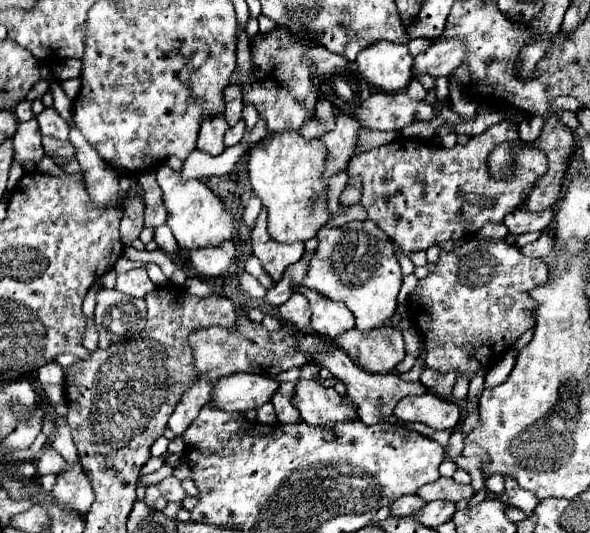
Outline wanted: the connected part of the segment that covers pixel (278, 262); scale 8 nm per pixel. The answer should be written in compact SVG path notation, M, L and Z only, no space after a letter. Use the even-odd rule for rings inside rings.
M262 208L256 218L256 224L250 232L252 252L262 262L262 266L270 274L270 278L274 282L280 282L284 270L302 258L304 242L282 244L282 242L272 240L272 236L268 236L268 230L266 230L266 214L268 214L268 210Z

